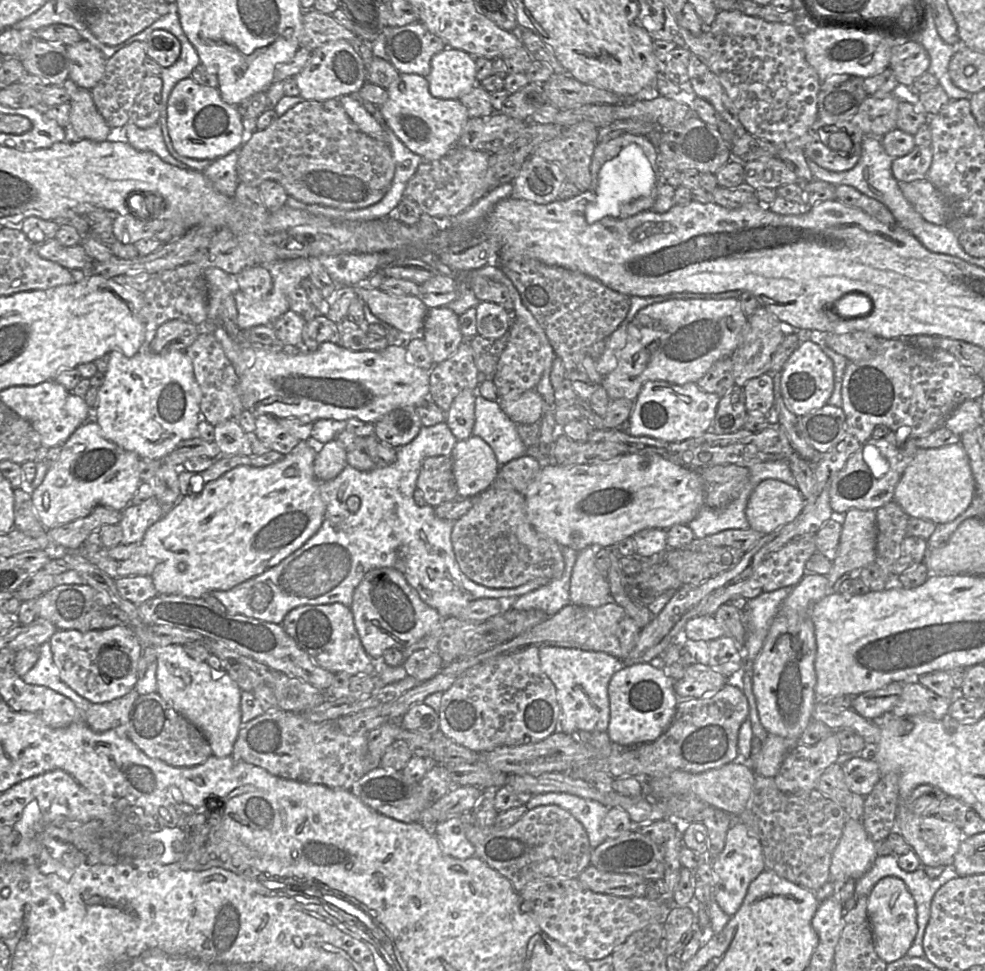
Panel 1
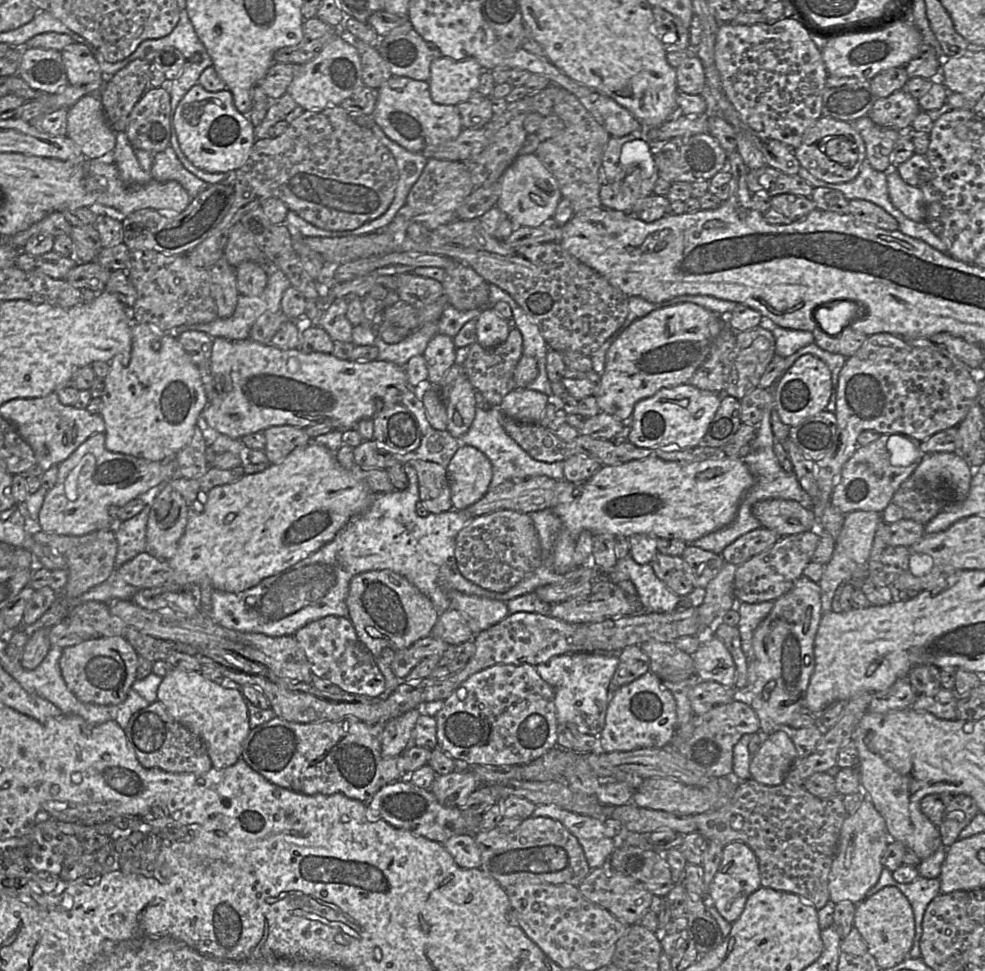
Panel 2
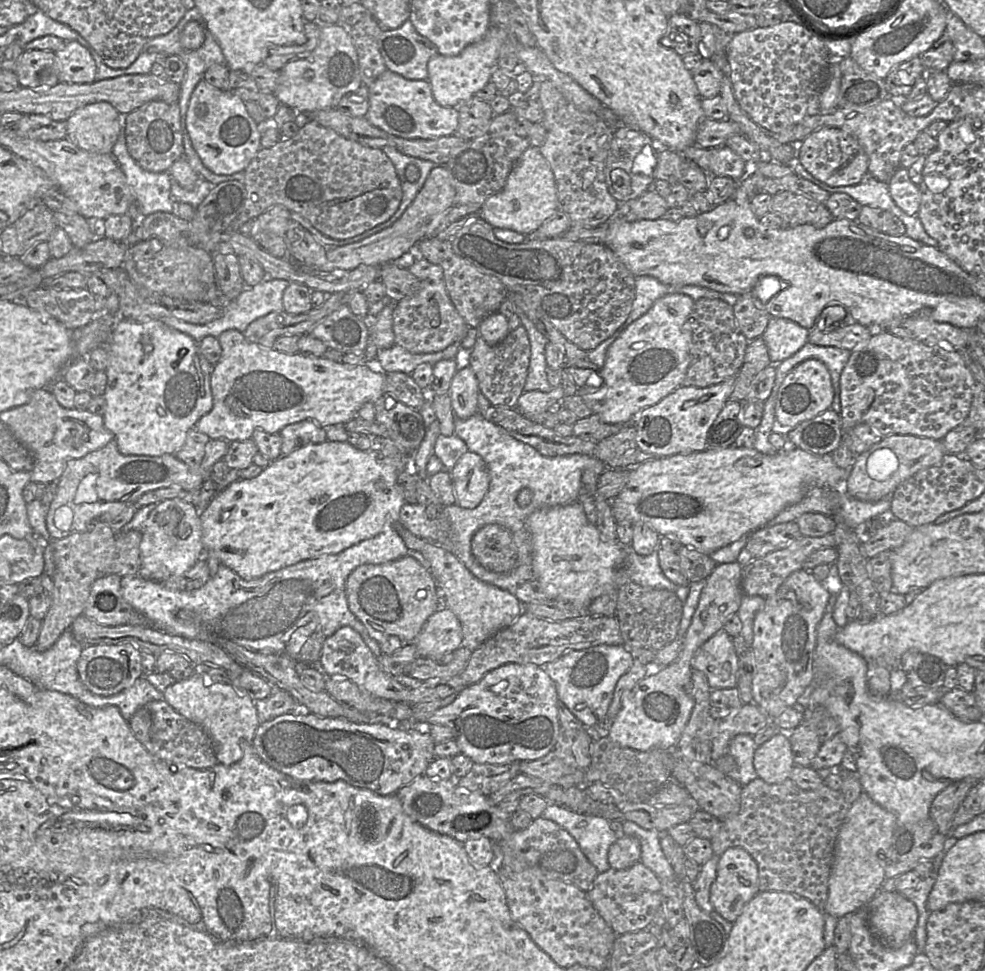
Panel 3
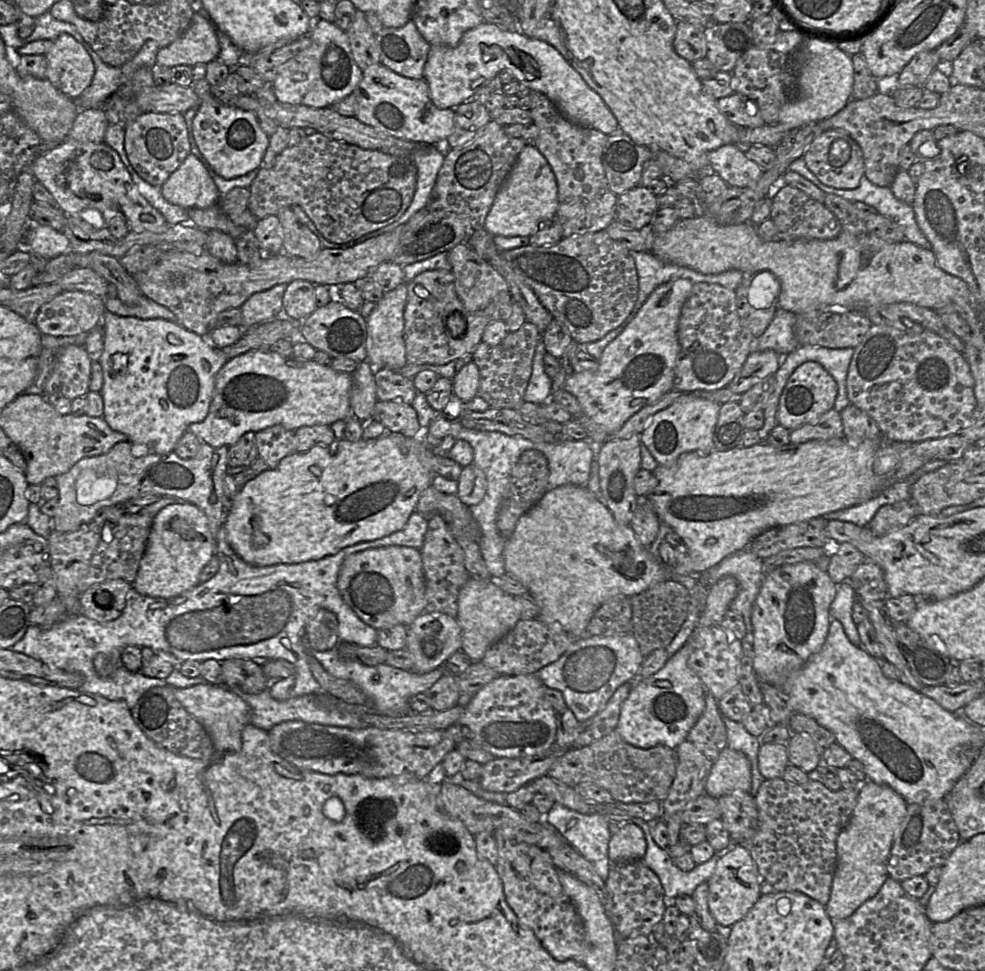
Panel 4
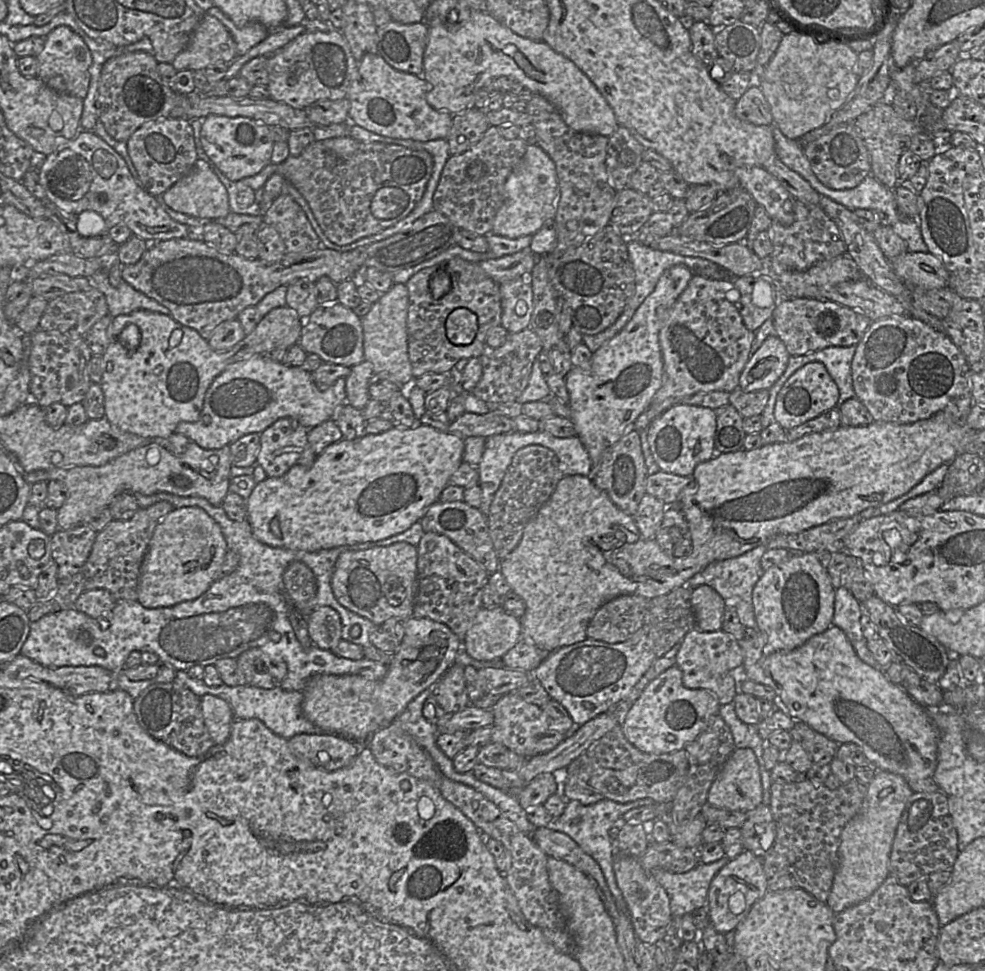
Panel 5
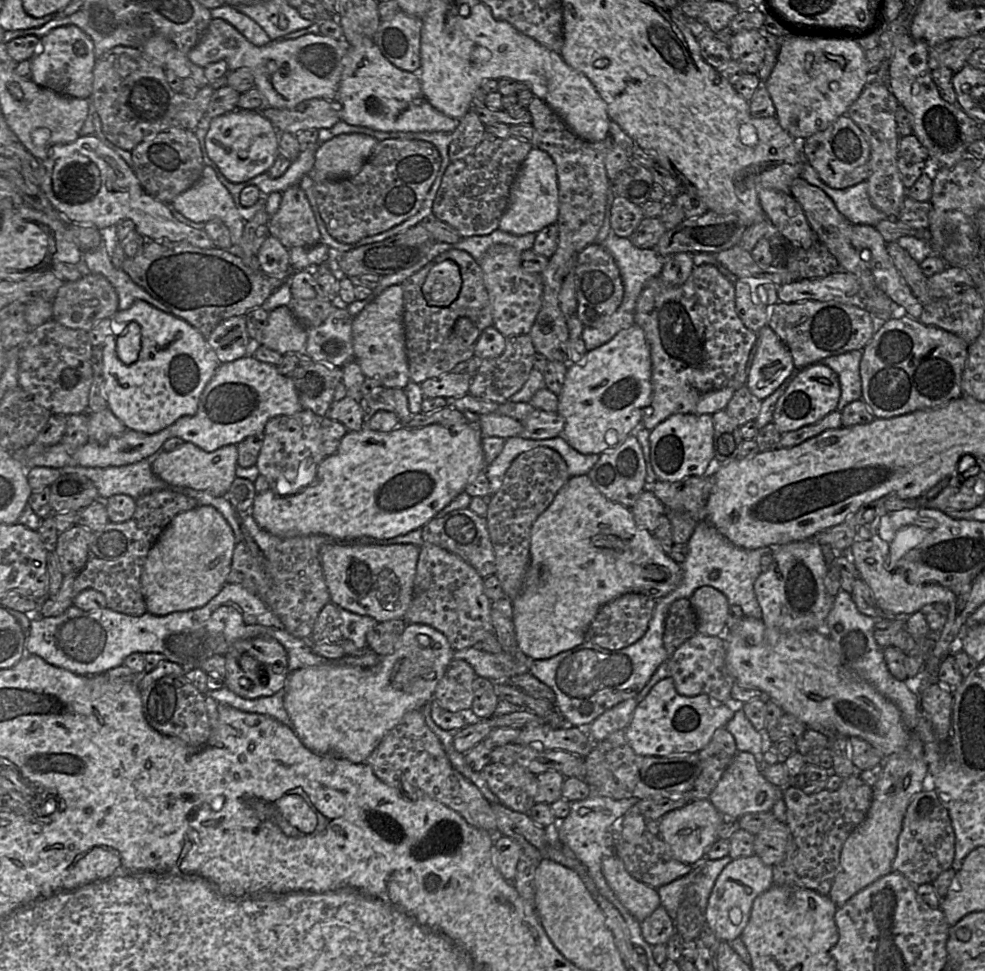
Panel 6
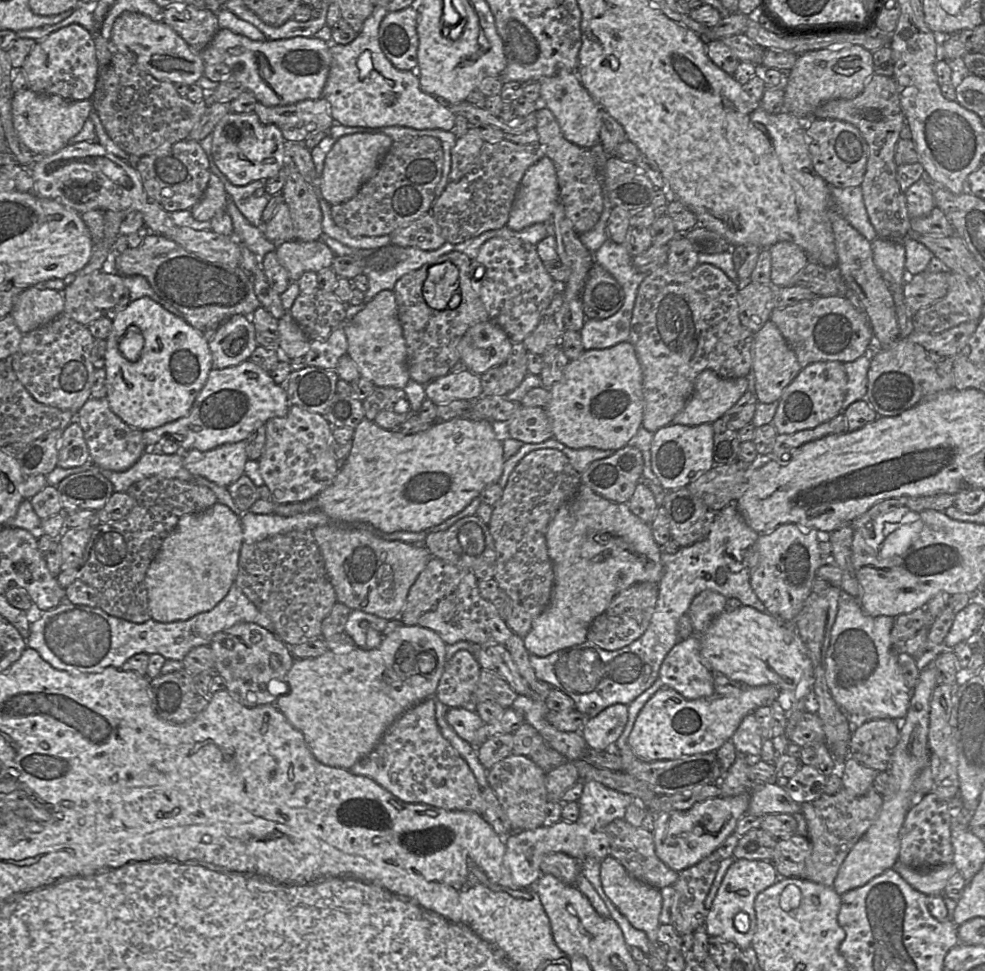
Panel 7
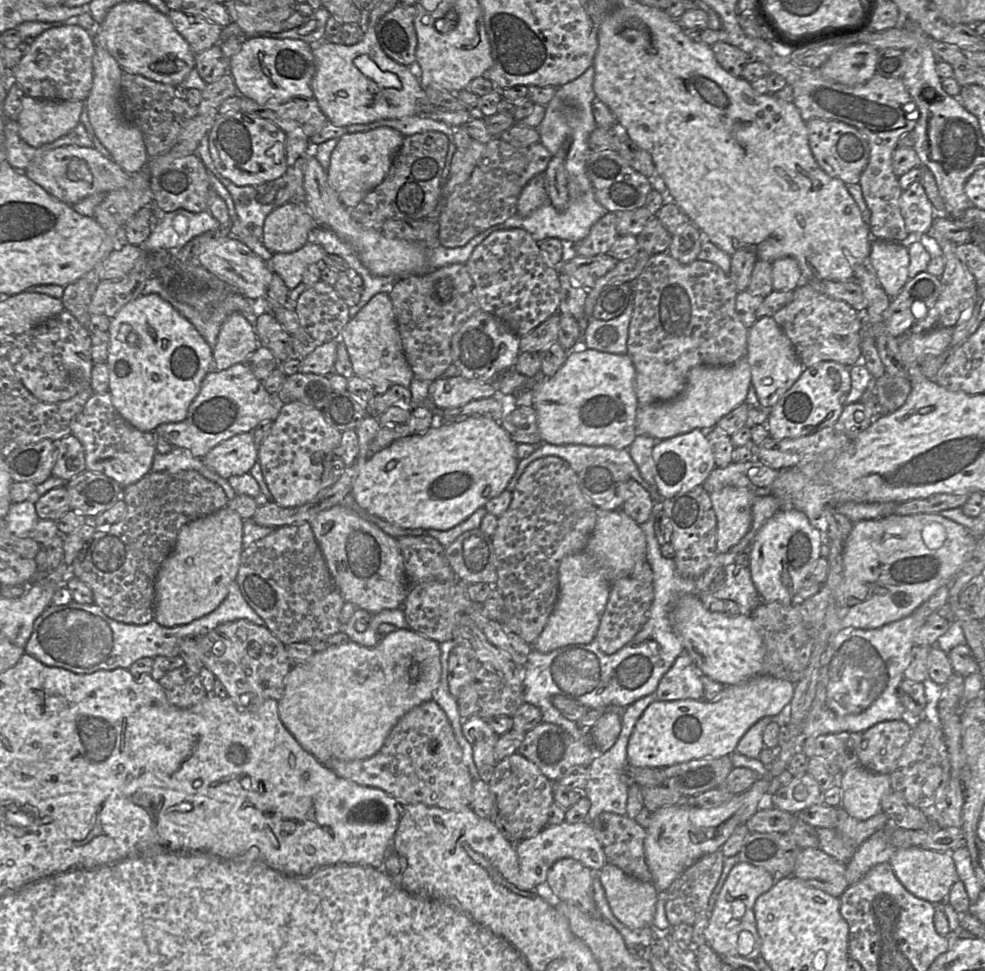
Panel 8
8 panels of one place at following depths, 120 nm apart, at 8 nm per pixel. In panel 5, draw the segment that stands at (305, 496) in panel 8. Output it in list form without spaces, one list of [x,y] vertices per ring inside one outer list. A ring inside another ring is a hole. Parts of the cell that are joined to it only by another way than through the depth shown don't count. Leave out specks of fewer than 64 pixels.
[[[280,418],[260,433],[257,464],[265,470],[268,477],[280,477],[295,464],[306,467],[313,465],[317,455],[312,451],[307,440],[309,430],[291,418]]]

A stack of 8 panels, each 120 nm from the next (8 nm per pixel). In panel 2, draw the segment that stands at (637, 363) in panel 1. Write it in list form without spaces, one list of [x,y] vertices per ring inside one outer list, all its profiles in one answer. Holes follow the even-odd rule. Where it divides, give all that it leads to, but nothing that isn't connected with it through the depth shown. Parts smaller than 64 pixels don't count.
[[[680,302],[674,305],[668,305],[657,308],[651,311],[649,314],[633,321],[625,330],[623,330],[618,335],[618,337],[614,340],[614,342],[611,344],[610,348],[607,351],[605,368],[602,374],[600,375],[600,379],[598,380],[597,391],[595,393],[595,397],[597,399],[597,403],[600,410],[626,423],[631,419],[634,407],[636,403],[639,402],[640,400],[653,396],[662,388],[674,387],[680,384],[690,382],[690,379],[692,378],[696,370],[708,356],[714,338],[719,334],[721,328],[723,327],[723,318],[726,317],[727,316],[722,316],[721,314],[712,312],[695,303]]]

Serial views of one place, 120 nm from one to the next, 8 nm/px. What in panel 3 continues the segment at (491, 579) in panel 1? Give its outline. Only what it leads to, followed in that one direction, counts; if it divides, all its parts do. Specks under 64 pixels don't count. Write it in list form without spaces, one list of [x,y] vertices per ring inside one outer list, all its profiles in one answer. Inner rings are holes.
[[[498,524],[480,528],[472,538],[471,549],[483,567],[497,573],[507,573],[517,563],[518,548],[512,533]]]

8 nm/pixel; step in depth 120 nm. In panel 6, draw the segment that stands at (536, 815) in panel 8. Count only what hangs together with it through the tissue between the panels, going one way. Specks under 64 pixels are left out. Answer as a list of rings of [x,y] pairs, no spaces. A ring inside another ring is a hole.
[[[487,764],[480,772],[489,789],[507,808],[528,814],[536,804],[537,776],[517,764]]]

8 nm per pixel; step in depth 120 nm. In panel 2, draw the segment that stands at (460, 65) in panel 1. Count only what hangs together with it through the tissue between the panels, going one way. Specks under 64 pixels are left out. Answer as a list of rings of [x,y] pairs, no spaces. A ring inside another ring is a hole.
[[[440,56],[430,65],[428,80],[431,99],[442,105],[458,105],[478,90],[480,75],[484,69],[473,57],[454,60]]]

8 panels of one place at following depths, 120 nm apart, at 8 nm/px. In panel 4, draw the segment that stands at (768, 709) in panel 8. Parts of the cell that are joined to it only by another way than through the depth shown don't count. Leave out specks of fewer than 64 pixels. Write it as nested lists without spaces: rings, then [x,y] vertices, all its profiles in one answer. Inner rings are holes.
[[[686,642],[654,675],[631,688],[621,707],[615,731],[634,747],[649,749],[663,745],[675,749],[686,737],[705,709],[706,687],[688,667],[689,644]]]

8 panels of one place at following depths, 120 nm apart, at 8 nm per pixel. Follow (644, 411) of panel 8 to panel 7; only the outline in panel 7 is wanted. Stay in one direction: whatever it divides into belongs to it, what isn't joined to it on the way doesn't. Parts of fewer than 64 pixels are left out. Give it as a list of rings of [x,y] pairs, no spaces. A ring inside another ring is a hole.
[[[710,369],[703,370],[695,380],[692,396],[671,424],[712,424],[748,391],[748,382],[747,376],[723,378]]]

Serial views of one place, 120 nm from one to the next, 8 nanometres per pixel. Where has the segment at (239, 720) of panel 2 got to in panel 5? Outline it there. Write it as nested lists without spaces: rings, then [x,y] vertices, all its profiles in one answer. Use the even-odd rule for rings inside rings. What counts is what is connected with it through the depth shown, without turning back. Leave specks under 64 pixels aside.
[[[207,694],[201,697],[204,723],[216,745],[226,742],[230,736],[234,713],[224,699]]]

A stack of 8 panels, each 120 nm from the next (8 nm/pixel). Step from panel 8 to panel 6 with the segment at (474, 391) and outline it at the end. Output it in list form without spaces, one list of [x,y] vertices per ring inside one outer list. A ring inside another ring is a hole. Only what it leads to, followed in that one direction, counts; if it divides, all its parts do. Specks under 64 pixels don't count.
[[[450,371],[436,378],[430,378],[420,384],[425,397],[443,397],[448,400],[460,398],[469,393],[472,378],[465,372]]]

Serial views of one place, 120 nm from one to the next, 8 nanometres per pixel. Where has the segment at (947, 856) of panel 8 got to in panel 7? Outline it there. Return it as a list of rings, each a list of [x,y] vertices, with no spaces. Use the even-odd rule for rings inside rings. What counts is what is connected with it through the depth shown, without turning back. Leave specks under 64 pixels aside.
[[[899,860],[893,868],[915,890],[925,895],[943,895],[949,879],[958,871],[954,863],[931,869],[916,869]]]

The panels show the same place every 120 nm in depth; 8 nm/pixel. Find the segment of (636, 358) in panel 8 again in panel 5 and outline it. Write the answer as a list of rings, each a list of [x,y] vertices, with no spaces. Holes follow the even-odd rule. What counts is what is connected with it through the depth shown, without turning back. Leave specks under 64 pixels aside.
[[[694,274],[669,310],[659,332],[663,381],[649,406],[658,410],[658,415],[696,393],[732,393],[739,388],[740,375],[750,358],[755,332],[745,326],[734,304],[735,291],[733,279],[715,280]]]

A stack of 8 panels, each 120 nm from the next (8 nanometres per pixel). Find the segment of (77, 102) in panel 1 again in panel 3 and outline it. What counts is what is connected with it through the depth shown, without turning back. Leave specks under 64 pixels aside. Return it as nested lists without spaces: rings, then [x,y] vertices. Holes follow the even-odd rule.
[[[108,102],[78,108],[66,121],[65,138],[89,152],[110,154],[120,133],[119,113]]]

